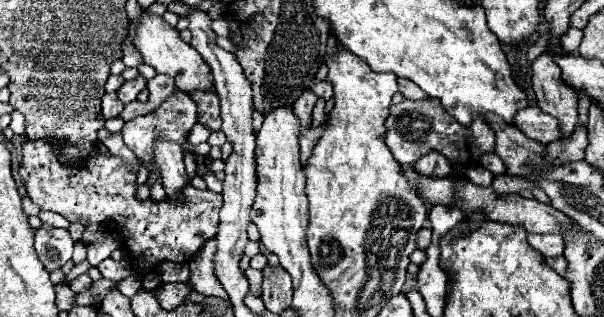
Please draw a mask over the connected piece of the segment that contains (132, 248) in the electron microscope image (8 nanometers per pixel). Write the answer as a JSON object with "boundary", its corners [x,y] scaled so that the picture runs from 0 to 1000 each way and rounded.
{"boundary":[[[41,442],[31,555],[41,574],[48,625],[68,656],[108,681],[114,700],[137,713],[180,713],[197,738],[200,770],[214,789],[217,839],[227,858],[243,845],[260,852],[273,826],[313,826],[336,782],[339,757],[353,751],[363,707],[366,612],[349,599],[326,599],[316,580],[303,593],[296,631],[273,625],[257,637],[250,625],[227,625],[227,530],[210,524],[197,492],[151,479],[137,511],[101,511],[101,479],[81,442]]]}

